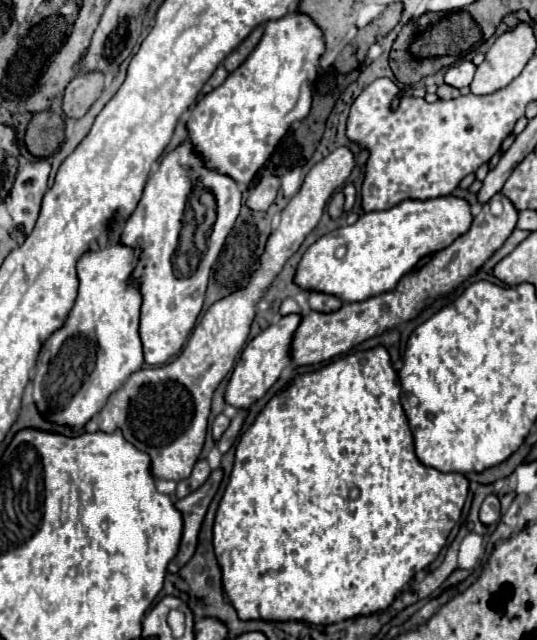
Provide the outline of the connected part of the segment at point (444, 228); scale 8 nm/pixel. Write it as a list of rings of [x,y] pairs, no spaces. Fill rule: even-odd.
[[[439,197],[427,201],[407,201],[387,211],[363,213],[357,223],[339,227],[317,239],[301,257],[293,281],[303,291],[335,295],[345,303],[365,301],[379,293],[395,289],[399,279],[429,253],[449,247],[467,227],[471,227],[469,203],[459,197]],[[345,247],[347,253],[337,259],[335,251]]]

